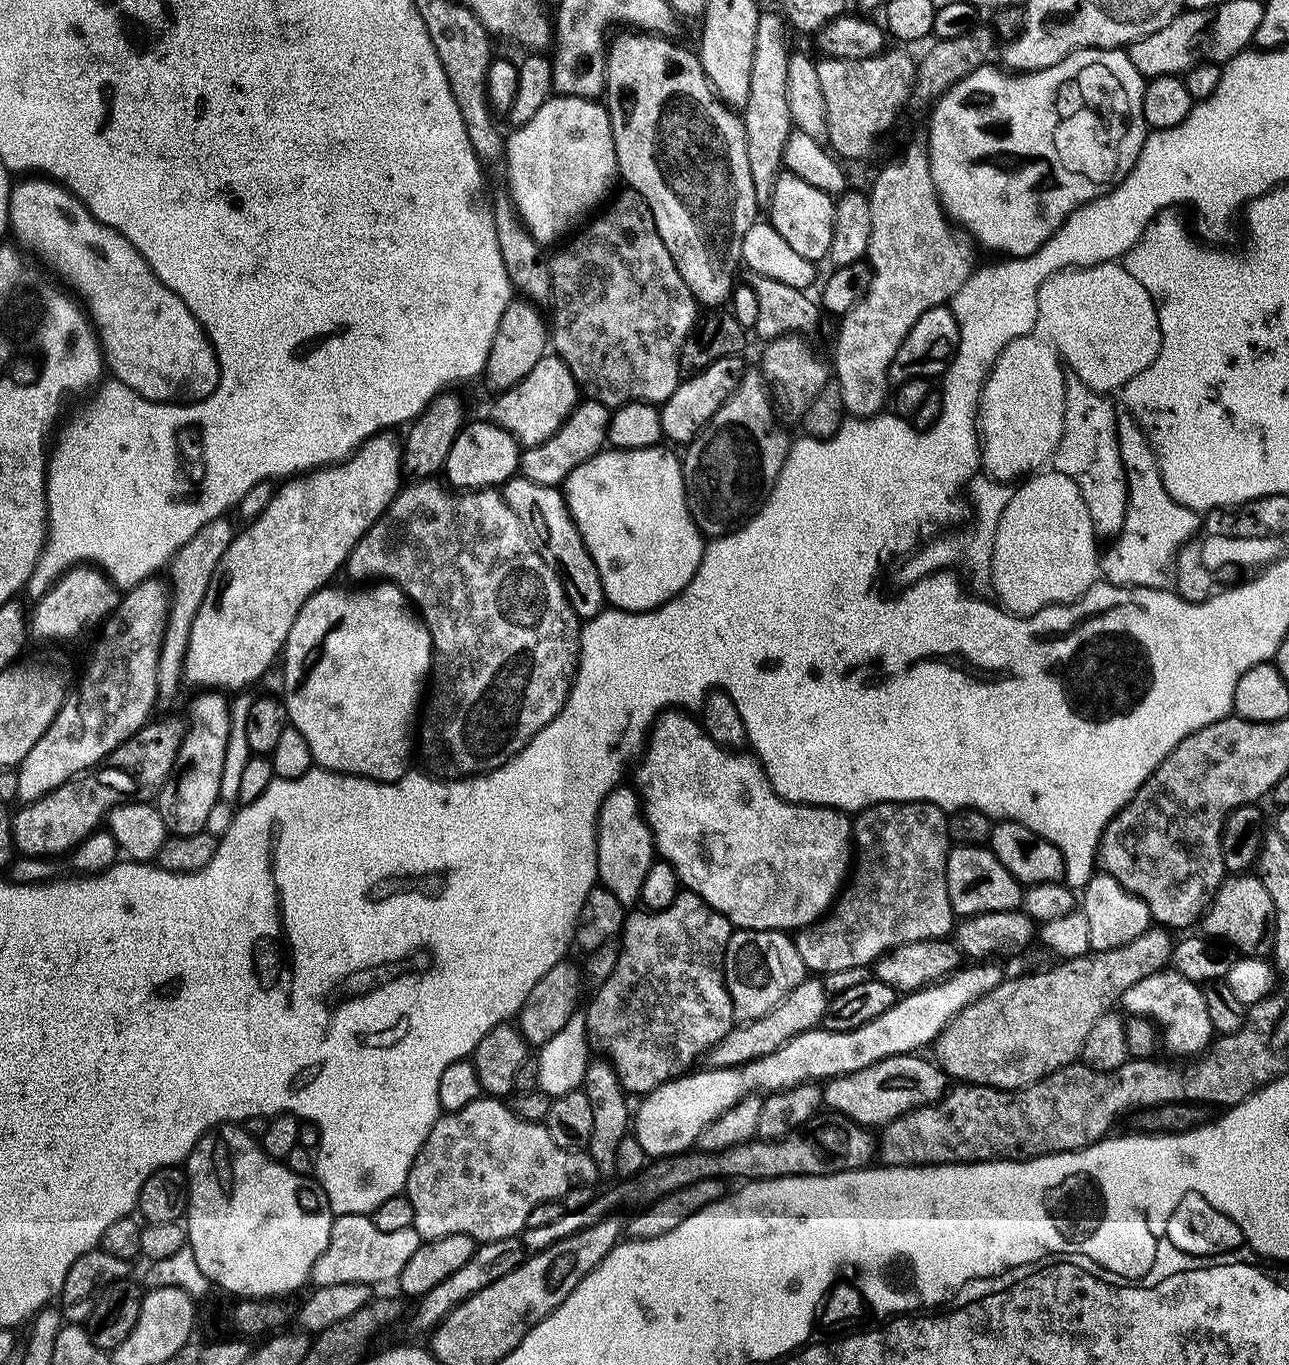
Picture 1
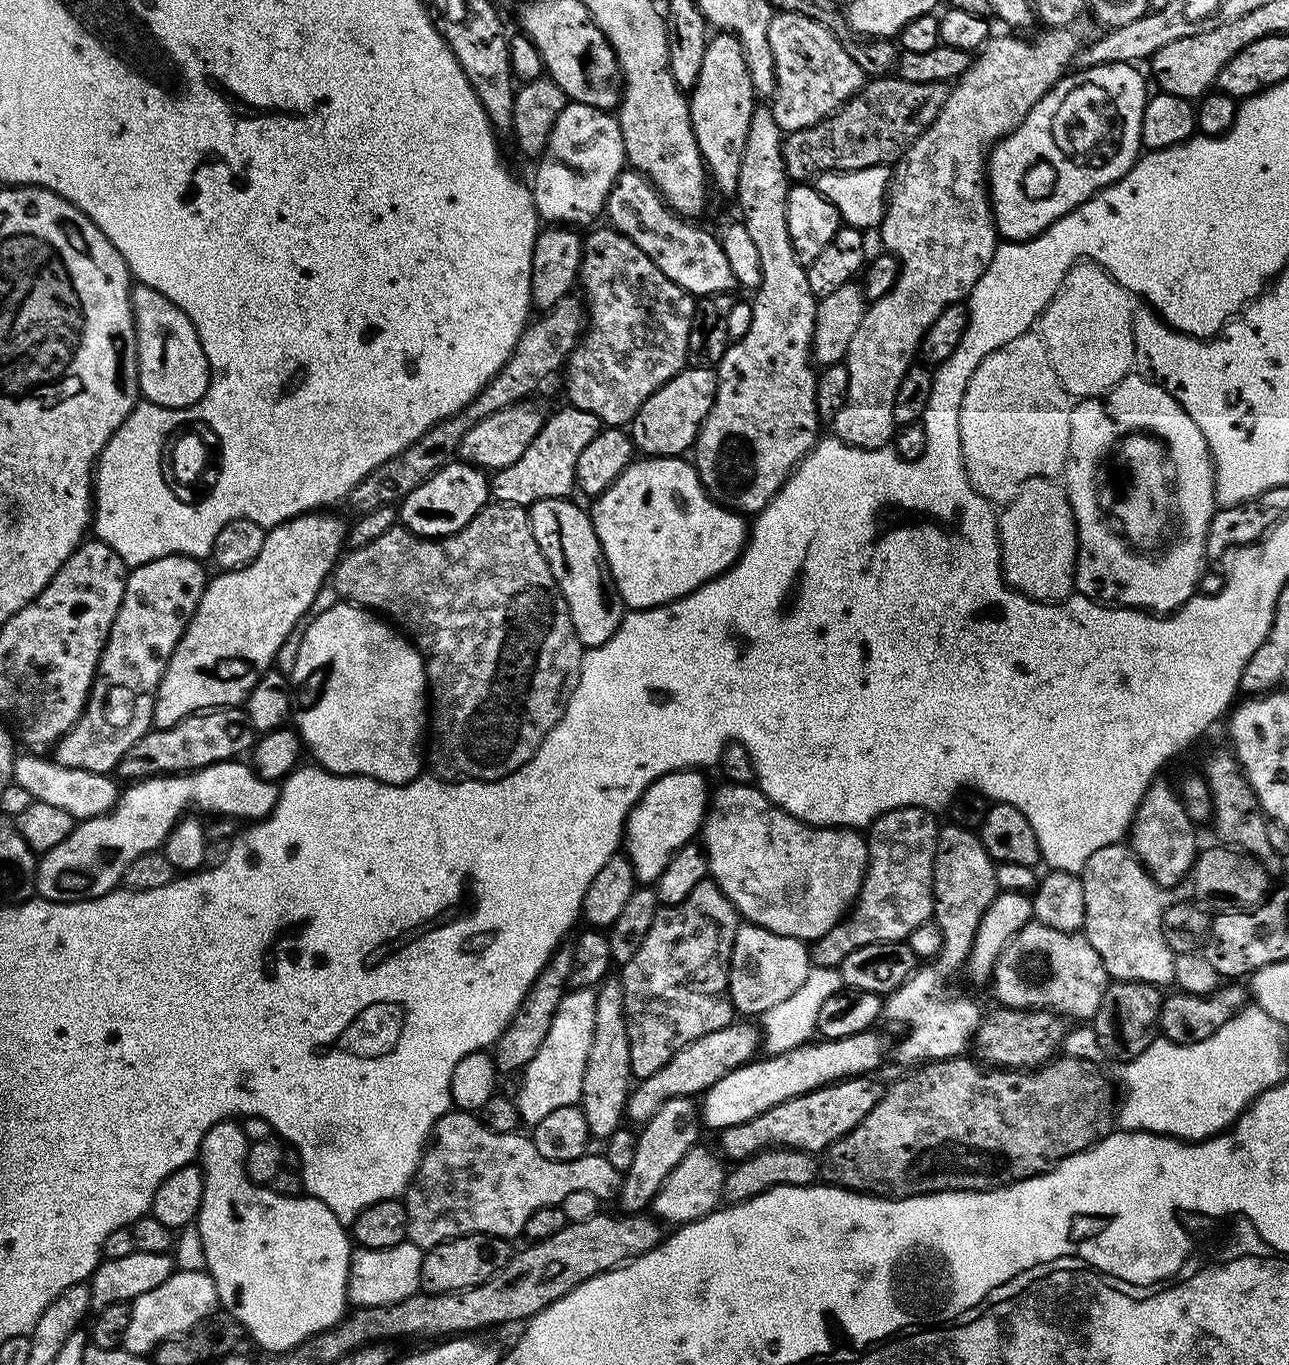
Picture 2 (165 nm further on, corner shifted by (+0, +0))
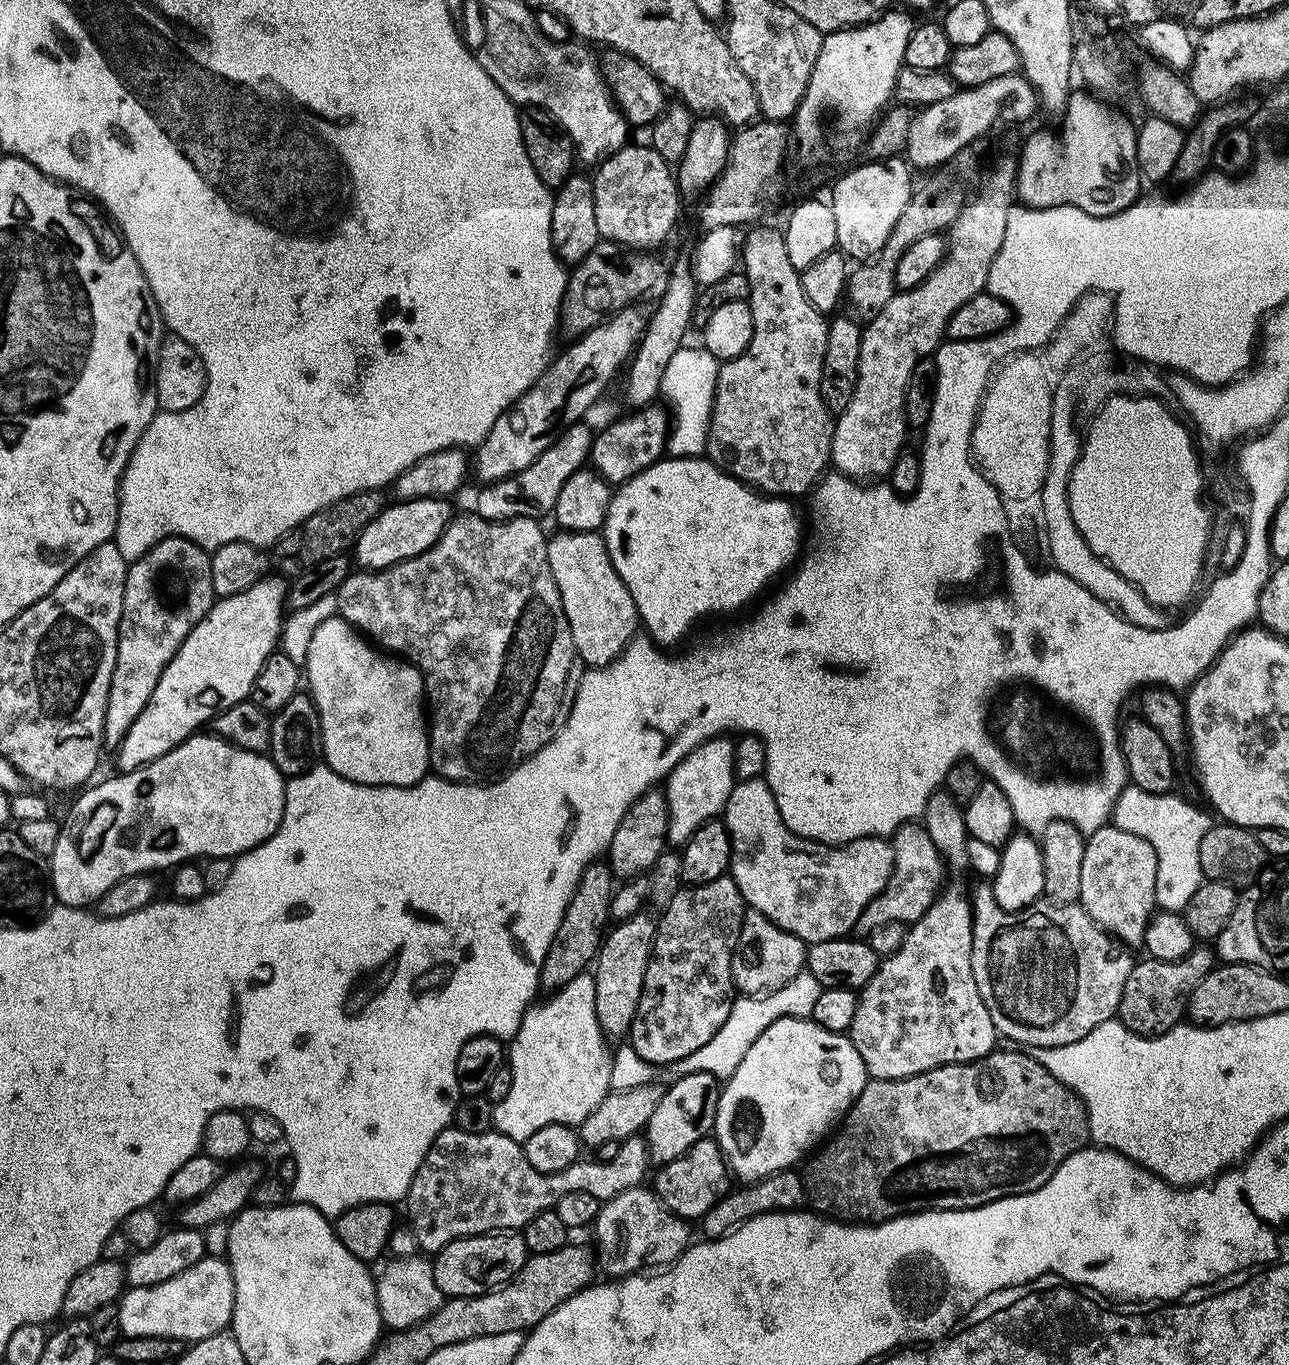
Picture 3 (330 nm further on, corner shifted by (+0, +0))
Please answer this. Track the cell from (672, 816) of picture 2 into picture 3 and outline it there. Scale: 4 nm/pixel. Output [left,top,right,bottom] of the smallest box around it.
[662,738,737,846]

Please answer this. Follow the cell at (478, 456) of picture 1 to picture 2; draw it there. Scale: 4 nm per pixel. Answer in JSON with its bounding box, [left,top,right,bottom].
[398,462,490,538]

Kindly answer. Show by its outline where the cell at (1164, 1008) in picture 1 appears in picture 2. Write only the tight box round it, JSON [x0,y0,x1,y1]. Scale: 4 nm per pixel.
[1082,843,1174,986]

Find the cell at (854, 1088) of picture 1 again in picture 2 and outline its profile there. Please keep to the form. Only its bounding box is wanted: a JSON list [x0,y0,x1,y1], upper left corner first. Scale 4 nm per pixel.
[719,1074,882,1162]

